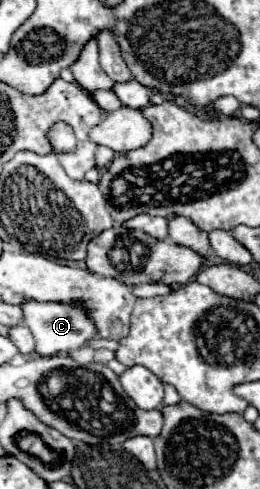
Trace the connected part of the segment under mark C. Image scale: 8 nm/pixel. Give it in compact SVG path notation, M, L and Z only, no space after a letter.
M24 302L24 324L32 330L36 340L36 352L42 356L54 356L60 352L78 350L86 340L96 338L92 320L78 306L60 306L54 302Z

